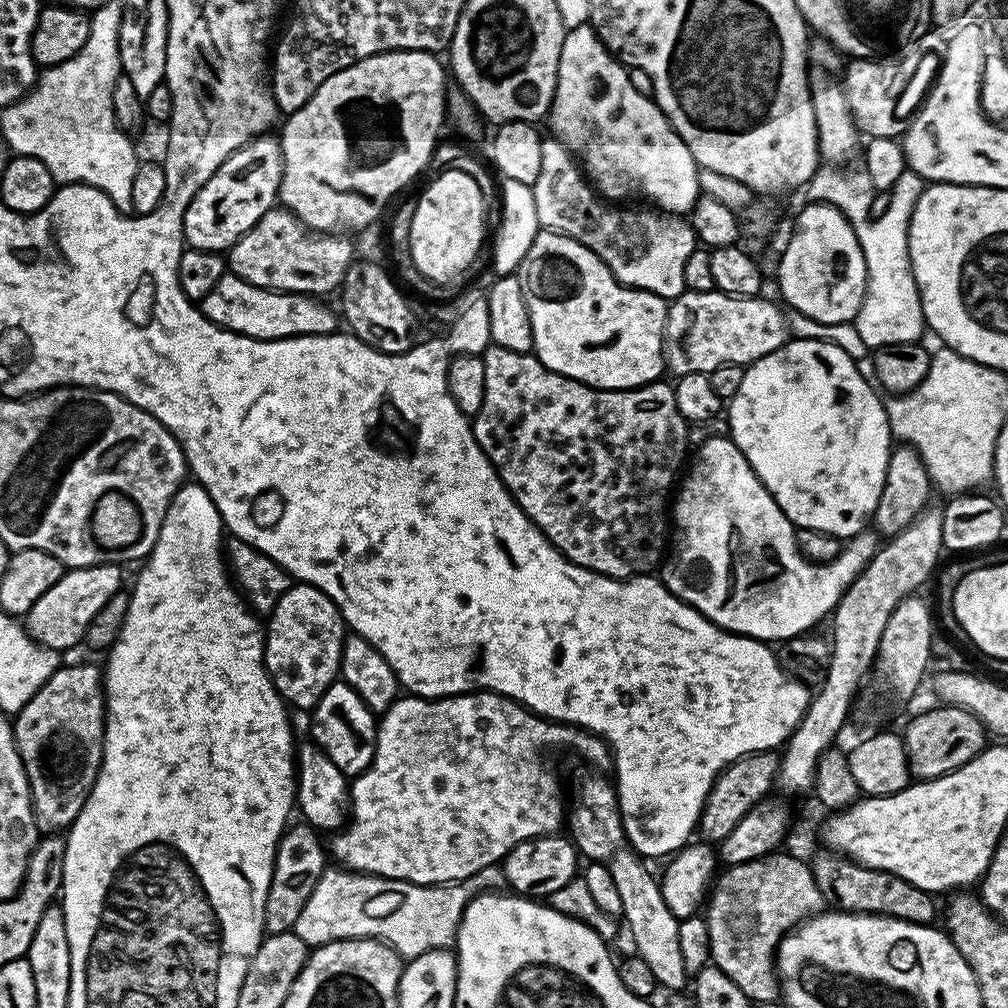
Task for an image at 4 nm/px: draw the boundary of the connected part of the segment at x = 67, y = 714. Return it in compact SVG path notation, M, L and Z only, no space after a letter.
M65 663L57 668L56 673L38 690L38 694L34 694L34 698L30 698L30 702L26 702L26 706L22 706L22 710L15 713L14 716L16 749L22 758L22 766L26 770L26 778L32 791L32 813L36 815L36 831L40 834L60 834L71 828L72 823L78 818L78 814L82 810L90 790L94 786L96 775L102 762L102 750L104 749L104 677L101 665L99 663L67 664Z

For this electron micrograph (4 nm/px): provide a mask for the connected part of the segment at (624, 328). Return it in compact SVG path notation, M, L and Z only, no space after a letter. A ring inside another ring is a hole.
M542 230L534 238L534 242L530 246L530 250L526 250L526 258L522 258L518 269L518 275L520 278L520 285L522 286L522 298L526 298L526 310L530 314L530 330L532 331L532 352L535 354L540 361L543 362L550 369L551 372L557 372L562 374L566 378L574 378L578 382L583 384L589 384L592 388L641 388L644 384L655 384L661 379L660 375L665 375L666 369L664 366L664 327L666 326L666 318L668 317L668 304L661 298L661 296L655 296L649 292L642 291L641 288L630 288L627 284L620 283L617 280L609 268L604 265L602 258L598 258L598 254L594 254L590 250L586 250L586 246L582 246L582 242L574 242L574 238L562 235L561 232L549 232Z

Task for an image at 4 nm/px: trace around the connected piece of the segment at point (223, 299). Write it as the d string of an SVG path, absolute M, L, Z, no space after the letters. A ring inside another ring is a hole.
M231 274L218 278L213 289L198 301L198 307L201 314L219 328L255 340L281 340L291 336L325 336L337 331L338 328L337 309L327 308L317 297L302 292L275 292L269 288L250 286L250 282Z

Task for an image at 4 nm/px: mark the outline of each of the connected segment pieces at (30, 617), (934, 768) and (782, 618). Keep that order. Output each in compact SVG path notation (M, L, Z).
M99 564L65 571L64 577L54 582L54 586L50 586L50 590L46 590L46 594L42 594L42 598L38 598L38 602L30 606L27 616L23 617L22 623L30 639L61 654L67 653L67 648L74 647L76 643L79 645L86 626L90 626L90 618L94 618L103 604L121 591L120 572L119 564Z
M938 705L924 714L911 717L902 730L909 773L918 780L932 780L952 773L970 762L987 747L988 732L970 711L958 706Z
M727 435L712 436L694 456L695 452L674 492L670 520L674 525L676 553L672 560L670 556L663 561L664 584L679 600L696 608L706 619L740 636L783 642L815 629L812 627L833 611L847 588L876 556L877 533L872 530L860 532L841 547L838 558L826 564L814 564L798 550L796 528L764 489L733 440Z

